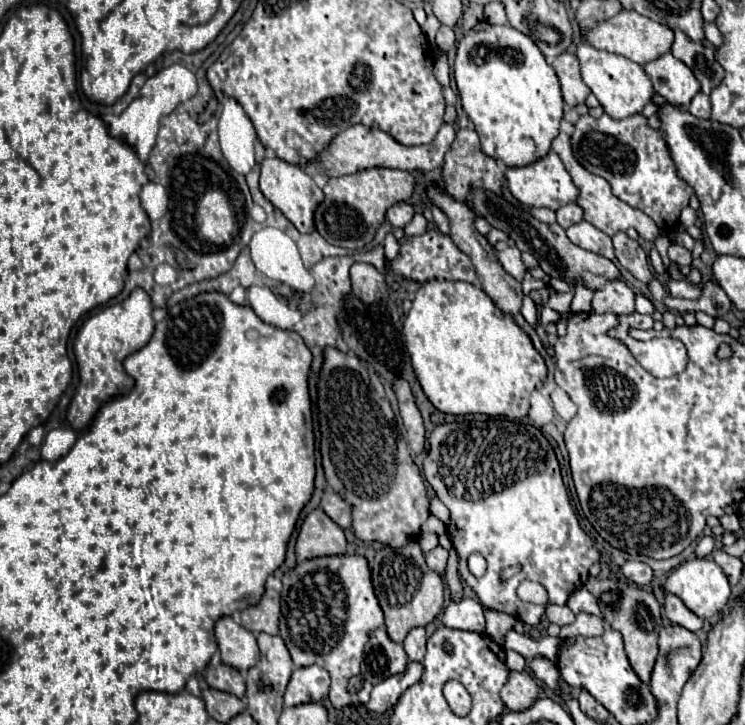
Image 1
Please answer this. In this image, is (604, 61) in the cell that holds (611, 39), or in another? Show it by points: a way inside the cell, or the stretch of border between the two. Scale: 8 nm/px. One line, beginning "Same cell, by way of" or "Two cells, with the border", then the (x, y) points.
Two cells, with the border (582, 41), (598, 50), (625, 56), (644, 67)

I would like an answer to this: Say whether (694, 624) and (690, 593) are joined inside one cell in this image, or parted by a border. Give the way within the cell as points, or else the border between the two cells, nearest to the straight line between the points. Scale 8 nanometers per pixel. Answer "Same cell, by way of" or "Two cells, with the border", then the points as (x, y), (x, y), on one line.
Two cells, with the border (664, 593), (676, 594), (696, 616), (703, 619)

